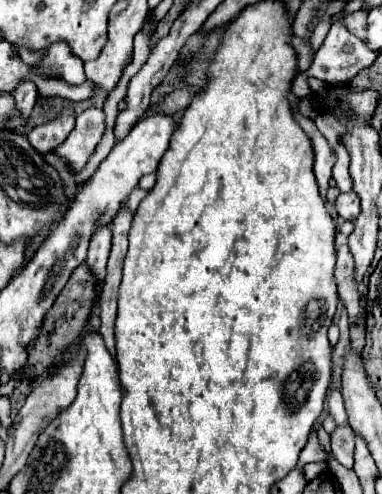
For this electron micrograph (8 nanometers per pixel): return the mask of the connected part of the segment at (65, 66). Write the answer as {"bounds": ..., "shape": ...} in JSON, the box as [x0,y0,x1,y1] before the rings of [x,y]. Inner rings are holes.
{"bounds":[30,42,86,84],"shape":[[[66,42],[50,44],[42,54],[40,64],[34,64],[30,68],[44,78],[60,78],[68,84],[82,84],[86,80],[80,58],[72,54]]]}

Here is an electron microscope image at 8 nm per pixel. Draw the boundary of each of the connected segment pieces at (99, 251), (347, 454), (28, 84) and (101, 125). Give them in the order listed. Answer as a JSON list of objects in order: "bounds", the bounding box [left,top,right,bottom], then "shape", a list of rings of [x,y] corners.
[{"bounds":[86,224,112,282],"shape":[[[102,224],[92,234],[90,248],[88,248],[86,264],[90,264],[96,270],[96,278],[100,278],[100,282],[104,282],[104,270],[106,270],[106,262],[108,262],[108,254],[110,254],[110,240],[112,240],[110,226]]]},{"bounds":[332,428,354,470],"shape":[[[336,428],[332,434],[332,454],[348,470],[354,466],[354,434],[352,428]]]},{"bounds":[12,80,38,110],"shape":[[[20,80],[18,86],[14,88],[12,96],[16,98],[16,102],[20,102],[20,110],[32,110],[36,106],[38,88],[32,80]]]},{"bounds":[54,108,106,174],"shape":[[[100,108],[84,110],[76,118],[76,126],[66,140],[66,146],[70,146],[72,150],[62,150],[62,146],[58,146],[54,150],[56,154],[60,154],[66,160],[66,164],[74,170],[74,174],[80,174],[84,170],[88,158],[94,154],[98,142],[102,140],[106,130],[104,120],[104,110],[100,110]]]}]

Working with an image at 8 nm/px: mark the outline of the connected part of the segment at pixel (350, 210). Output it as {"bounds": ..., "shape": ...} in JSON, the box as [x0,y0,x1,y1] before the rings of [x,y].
{"bounds":[334,192,360,220],"shape":[[[356,192],[340,194],[336,198],[334,206],[336,206],[336,212],[340,214],[340,218],[344,218],[344,220],[354,220],[360,214],[360,198]]]}

